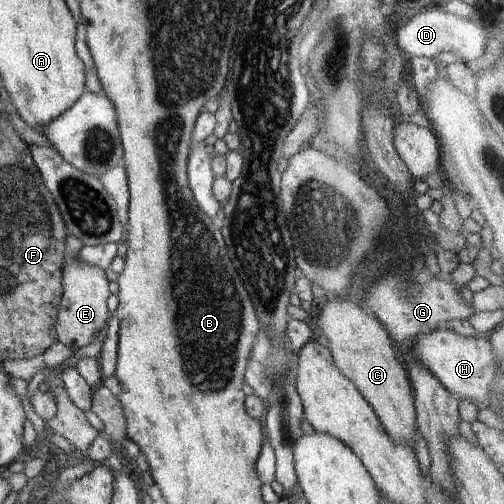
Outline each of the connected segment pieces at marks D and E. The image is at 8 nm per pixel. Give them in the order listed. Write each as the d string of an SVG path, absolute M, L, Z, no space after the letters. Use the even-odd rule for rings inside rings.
M441 7L432 8L422 13L406 15L395 29L398 48L402 48L408 56L420 58L437 57L442 52L452 52L462 62L474 61L484 54L486 43L490 40L488 24L476 24L470 18L463 18L444 11Z
M70 252L63 266L61 280L63 293L57 310L55 329L58 341L69 349L78 350L82 346L92 344L103 334L103 329L111 314L106 307L106 301L111 294L108 289L111 281L100 267L92 266L80 259L74 259L74 256L76 254Z

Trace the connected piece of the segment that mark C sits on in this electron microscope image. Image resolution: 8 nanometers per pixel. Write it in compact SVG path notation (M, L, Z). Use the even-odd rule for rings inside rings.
M332 300L322 308L316 326L320 326L322 334L328 338L327 347L336 366L370 403L391 439L395 443L408 443L414 449L417 422L413 388L404 362L380 321L352 301Z

